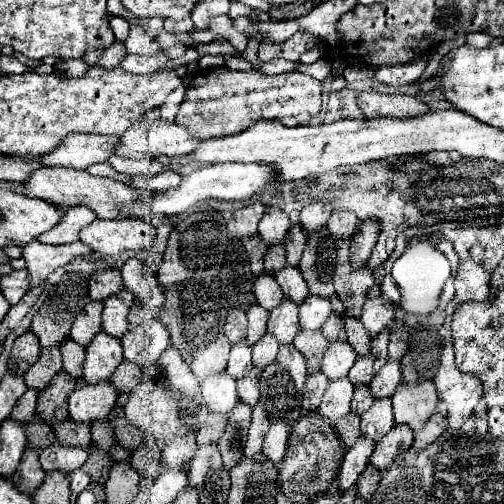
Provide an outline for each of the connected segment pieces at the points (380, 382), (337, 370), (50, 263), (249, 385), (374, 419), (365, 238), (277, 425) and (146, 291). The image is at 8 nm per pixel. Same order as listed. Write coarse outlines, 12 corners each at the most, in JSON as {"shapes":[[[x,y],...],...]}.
{"shapes":[[[386,362],[374,374],[374,398],[390,398],[402,382],[400,364]],[[348,342],[328,346],[322,372],[328,380],[348,376],[356,352]],[[32,242],[22,248],[32,286],[56,268],[86,256],[82,242],[50,246]],[[252,368],[238,382],[240,402],[256,406],[260,370]],[[374,400],[362,434],[378,444],[394,426],[392,402]],[[378,220],[360,222],[350,240],[352,268],[362,268],[378,242]],[[272,422],[262,448],[269,461],[286,454],[288,426]],[[138,258],[120,268],[124,288],[160,310],[164,292]]]}

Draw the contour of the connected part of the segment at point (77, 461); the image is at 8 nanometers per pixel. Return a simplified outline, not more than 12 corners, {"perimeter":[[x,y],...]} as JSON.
{"perimeter":[[52,444],[40,452],[48,474],[70,474],[88,460],[86,448]]}

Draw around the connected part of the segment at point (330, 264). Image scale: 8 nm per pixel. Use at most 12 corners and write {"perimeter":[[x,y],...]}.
{"perimeter":[[328,230],[308,236],[300,272],[310,294],[334,294],[336,244]]}

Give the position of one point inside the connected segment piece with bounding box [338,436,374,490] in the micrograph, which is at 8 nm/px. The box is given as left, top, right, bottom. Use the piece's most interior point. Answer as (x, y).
(355, 461)

